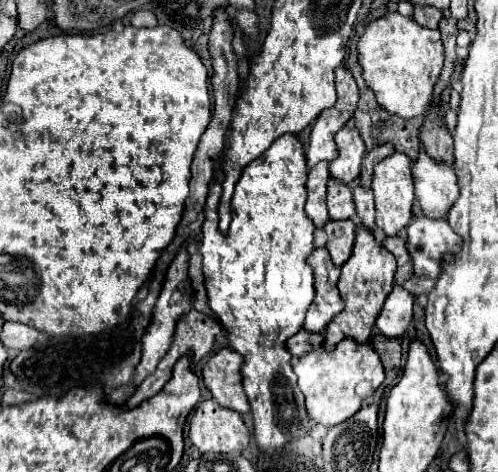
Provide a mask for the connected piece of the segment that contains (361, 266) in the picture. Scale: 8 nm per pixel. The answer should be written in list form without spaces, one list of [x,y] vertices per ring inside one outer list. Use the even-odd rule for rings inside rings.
[[[362,226],[356,230],[356,244],[352,250],[350,260],[340,268],[340,280],[338,290],[344,300],[344,310],[328,324],[326,336],[324,336],[324,350],[334,350],[336,344],[344,338],[352,338],[360,344],[368,342],[372,336],[372,326],[376,324],[376,318],[382,310],[382,304],[386,296],[392,290],[394,284],[394,272],[396,272],[396,260],[390,252],[386,252],[374,238],[374,234]]]

